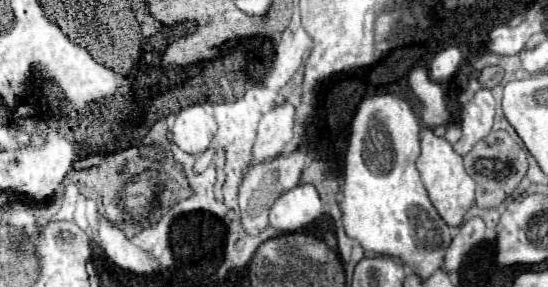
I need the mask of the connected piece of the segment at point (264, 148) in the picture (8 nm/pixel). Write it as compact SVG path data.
M282 102L268 110L258 126L258 140L254 144L254 160L252 164L268 162L282 154L294 138L294 106L290 102Z

